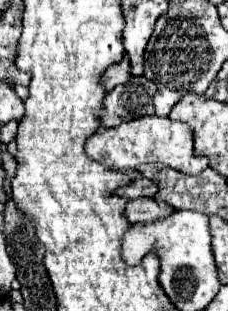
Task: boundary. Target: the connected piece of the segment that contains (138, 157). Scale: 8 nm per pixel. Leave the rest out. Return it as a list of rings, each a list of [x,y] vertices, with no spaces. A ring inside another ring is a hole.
[[[158,115],[130,119],[118,127],[112,127],[112,129],[100,127],[88,139],[86,153],[98,163],[102,163],[110,169],[122,169],[122,171],[136,169],[142,163],[162,163],[162,165],[168,165],[180,173],[196,175],[208,167],[206,157],[194,155],[190,127],[186,123],[176,123],[176,121],[170,121],[168,117],[158,117]]]

